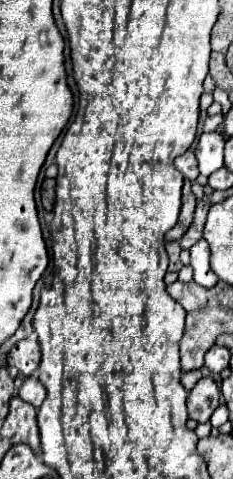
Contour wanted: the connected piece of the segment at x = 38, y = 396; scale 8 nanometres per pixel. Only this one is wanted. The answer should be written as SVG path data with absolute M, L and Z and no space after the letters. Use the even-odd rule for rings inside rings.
M28 377L24 381L24 385L18 389L18 397L32 403L38 409L42 405L42 401L46 399L46 387L36 377Z

